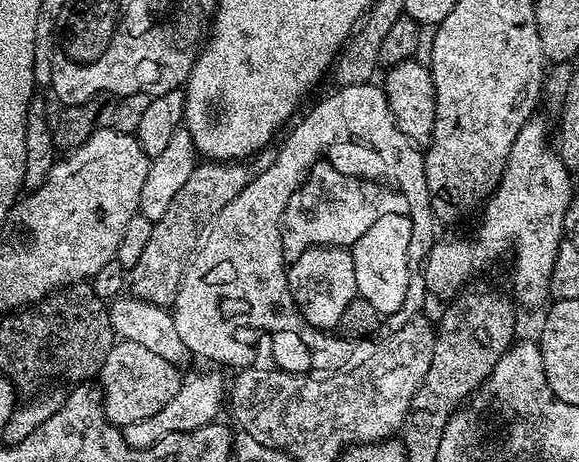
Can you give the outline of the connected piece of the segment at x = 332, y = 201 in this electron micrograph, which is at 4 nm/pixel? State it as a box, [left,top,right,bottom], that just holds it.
[281,163,409,262]

